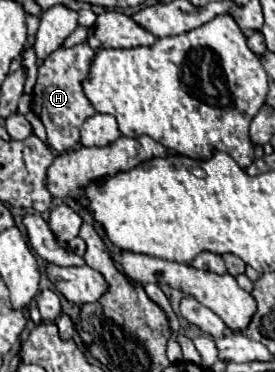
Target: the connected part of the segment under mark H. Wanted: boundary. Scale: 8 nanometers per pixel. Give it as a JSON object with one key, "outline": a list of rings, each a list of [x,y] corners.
{"outline":[[[77,44],[73,48],[59,48],[43,64],[39,66],[39,78],[33,88],[31,110],[39,116],[47,130],[47,144],[55,152],[67,152],[75,148],[79,142],[79,128],[81,124],[95,114],[93,104],[87,100],[83,92],[83,80],[89,76],[91,60],[95,58],[95,50],[89,44]]]}

